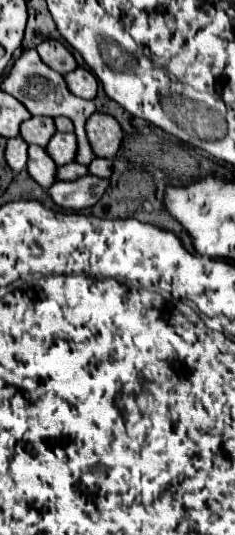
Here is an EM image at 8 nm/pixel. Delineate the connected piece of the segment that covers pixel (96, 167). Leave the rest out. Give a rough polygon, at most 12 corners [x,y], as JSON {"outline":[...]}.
{"outline":[[94,159],[88,173],[96,177],[110,177],[112,161]]}

